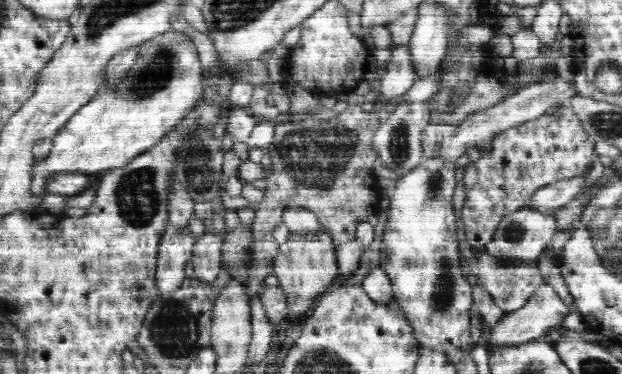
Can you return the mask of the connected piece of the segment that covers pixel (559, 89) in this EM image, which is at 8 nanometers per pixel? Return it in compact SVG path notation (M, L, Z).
M560 77L539 83L531 82L527 87L519 88L517 93L510 98L505 98L492 107L469 114L461 125L429 123L418 134L418 137L420 137L420 143L427 159L446 157L449 160L455 161L459 156L465 154L470 147L488 142L494 134L503 132L508 128L535 120L547 113L549 108L557 106L557 104L567 105L575 96L578 96L578 91L574 86L574 82L567 82L567 80Z

